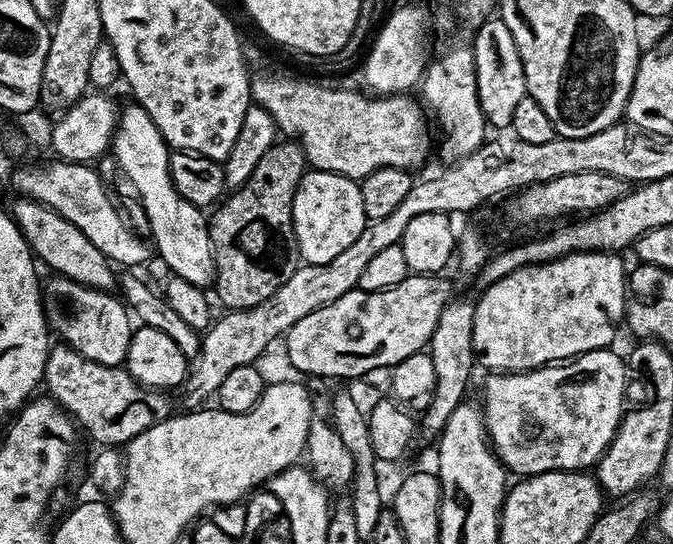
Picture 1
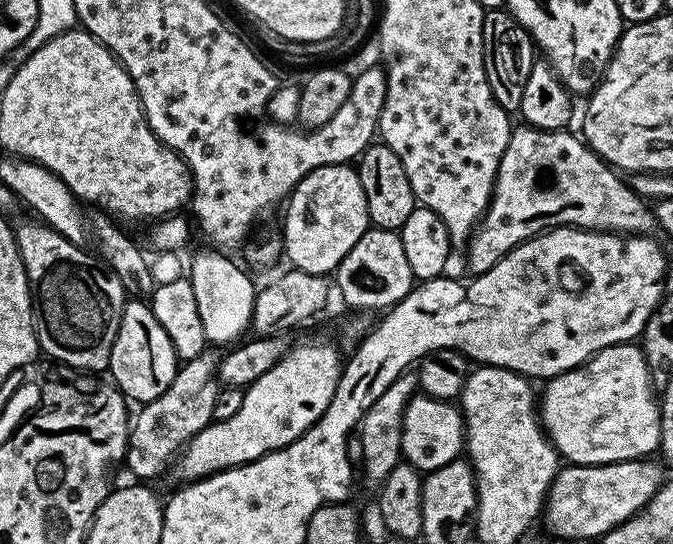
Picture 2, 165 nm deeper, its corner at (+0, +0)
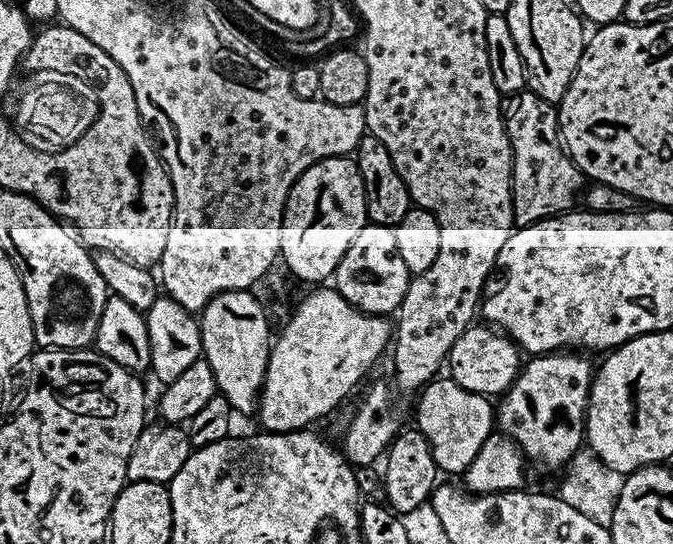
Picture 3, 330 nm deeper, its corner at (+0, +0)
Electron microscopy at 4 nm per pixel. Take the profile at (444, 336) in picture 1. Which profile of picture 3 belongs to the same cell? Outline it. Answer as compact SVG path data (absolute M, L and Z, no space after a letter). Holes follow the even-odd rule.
M525 90L507 97L503 105L504 129L512 147L512 218L517 225L536 224L550 216L561 215L573 207L572 199L581 195L586 177L564 151L560 122L553 101L543 100L537 92Z

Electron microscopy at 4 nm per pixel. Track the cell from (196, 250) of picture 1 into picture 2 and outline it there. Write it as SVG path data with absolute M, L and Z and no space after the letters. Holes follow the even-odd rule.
M220 250L207 251L200 252L193 258L192 269L186 272L186 276L194 286L194 302L198 302L198 315L202 317L202 330L206 330L208 344L212 346L216 346L214 344L232 346L245 335L245 333L243 334L244 331L247 333L251 329L258 288L257 285L252 285L251 278L228 257L231 255Z

